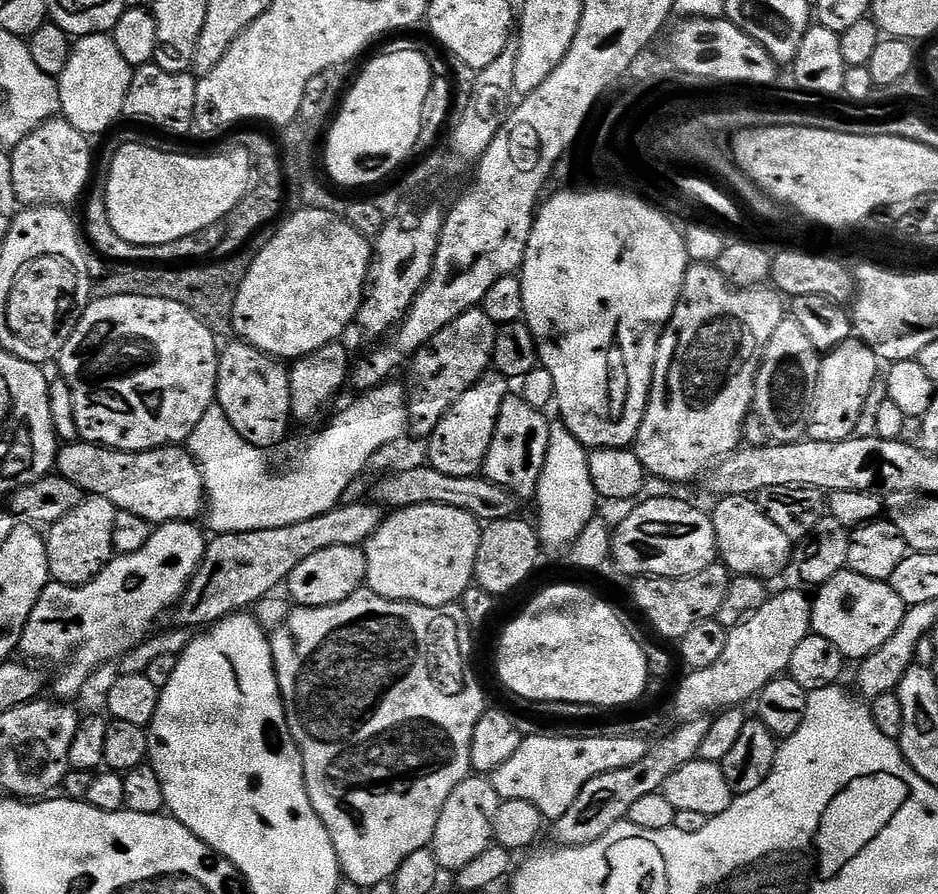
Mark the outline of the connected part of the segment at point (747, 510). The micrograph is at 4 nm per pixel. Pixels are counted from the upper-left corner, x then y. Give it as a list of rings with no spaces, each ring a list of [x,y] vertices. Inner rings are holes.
[[[726,496],[715,501],[716,509],[711,509],[710,515],[712,525],[714,526],[714,534],[716,535],[716,551],[718,553],[719,563],[732,576],[753,576],[765,582],[771,581],[771,576],[776,576],[784,567],[791,565],[794,560],[794,541],[786,538],[786,534],[782,534],[782,530],[778,530],[778,526],[774,526],[774,522],[770,522],[770,518],[766,518],[766,514],[762,514],[762,510],[756,504],[755,499],[751,496]]]

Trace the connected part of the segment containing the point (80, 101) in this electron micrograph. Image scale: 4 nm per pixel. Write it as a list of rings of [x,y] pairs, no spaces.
[[[111,35],[81,36],[72,45],[66,70],[58,77],[60,112],[78,131],[89,138],[104,132],[116,119],[124,116],[126,90],[130,90],[134,69],[122,58]]]

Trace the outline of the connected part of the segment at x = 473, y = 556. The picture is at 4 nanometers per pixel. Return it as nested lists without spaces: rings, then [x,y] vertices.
[[[423,504],[393,511],[368,539],[367,587],[382,598],[402,600],[406,604],[421,604],[431,608],[445,608],[448,604],[455,604],[468,587],[473,587],[481,531],[481,521],[466,510],[458,510],[454,506]]]

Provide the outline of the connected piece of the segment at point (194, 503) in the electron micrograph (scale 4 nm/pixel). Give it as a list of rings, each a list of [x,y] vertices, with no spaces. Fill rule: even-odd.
[[[75,442],[59,449],[55,471],[88,496],[101,496],[117,510],[129,512],[152,526],[192,522],[206,508],[204,476],[184,446],[151,448],[149,452],[118,452],[98,444]]]

